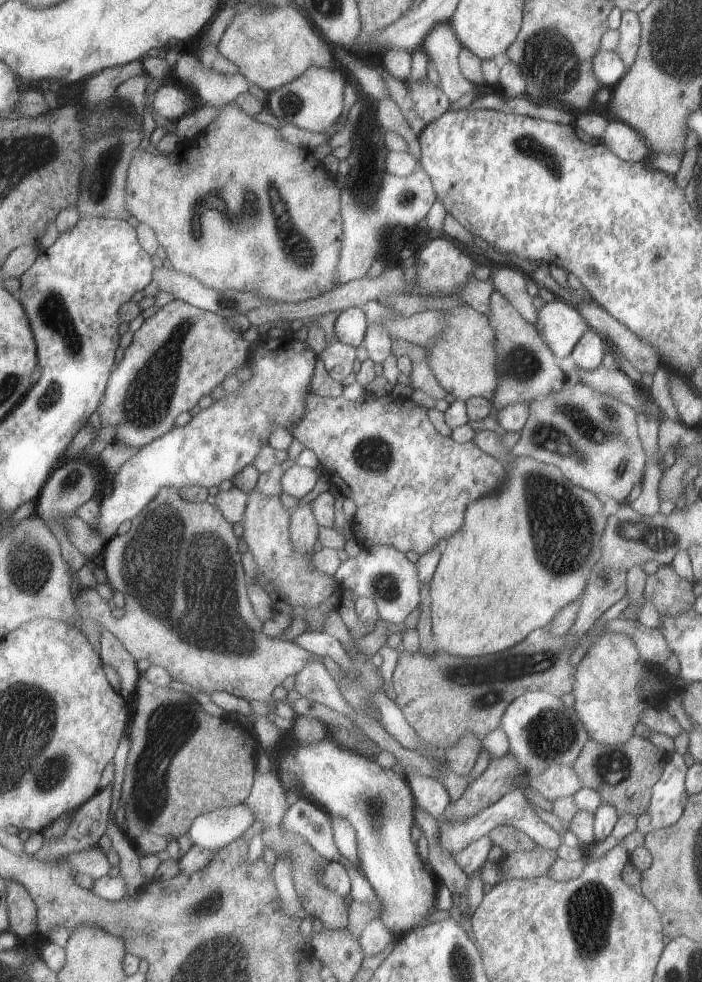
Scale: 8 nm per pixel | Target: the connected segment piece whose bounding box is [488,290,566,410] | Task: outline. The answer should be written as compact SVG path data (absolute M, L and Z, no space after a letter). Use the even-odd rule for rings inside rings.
M490 291L489 324L495 333L495 358L498 383L494 392L493 406L500 410L508 405L535 400L538 396L552 393L555 381L565 381L560 360L542 341L535 325L527 322L520 312L500 292Z

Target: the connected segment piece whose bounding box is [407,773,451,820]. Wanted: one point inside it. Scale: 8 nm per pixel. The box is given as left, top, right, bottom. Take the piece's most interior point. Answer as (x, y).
(430, 794)

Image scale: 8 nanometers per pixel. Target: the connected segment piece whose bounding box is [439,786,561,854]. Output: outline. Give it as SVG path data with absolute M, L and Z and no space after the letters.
M513 786L510 792L508 792L501 801L497 801L488 809L478 812L476 817L456 823L439 820L439 842L441 846L454 854L463 850L468 844L471 844L480 837L488 835L495 827L509 825L528 835L528 837L534 840L541 848L557 851L561 845L561 834L558 834L552 826L549 826L544 820L538 817L535 806L533 806L526 797L525 792L521 788Z

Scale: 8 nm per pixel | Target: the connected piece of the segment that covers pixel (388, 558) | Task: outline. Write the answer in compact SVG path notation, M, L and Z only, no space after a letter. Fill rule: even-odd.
M390 546L364 547L358 556L341 562L334 574L342 589L353 590L357 597L369 597L375 601L382 620L405 625L407 617L420 605L421 583L414 563L405 554Z

